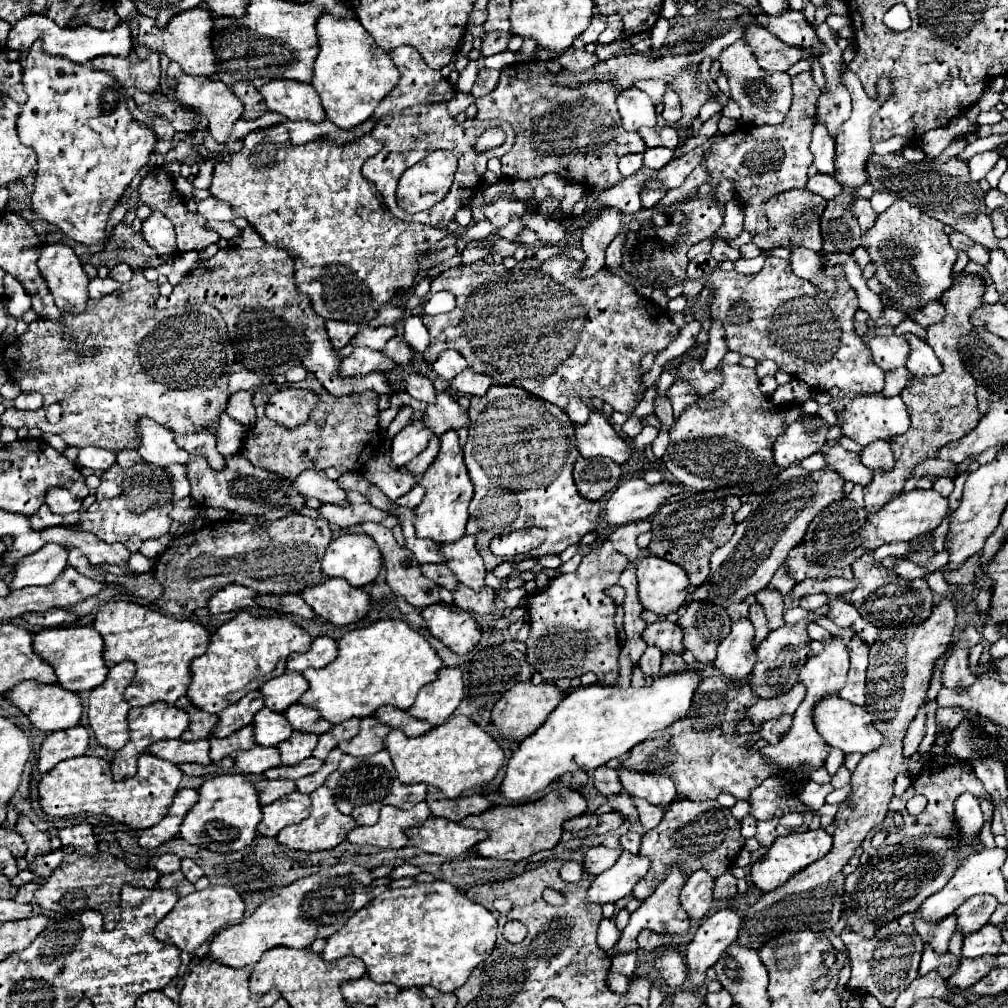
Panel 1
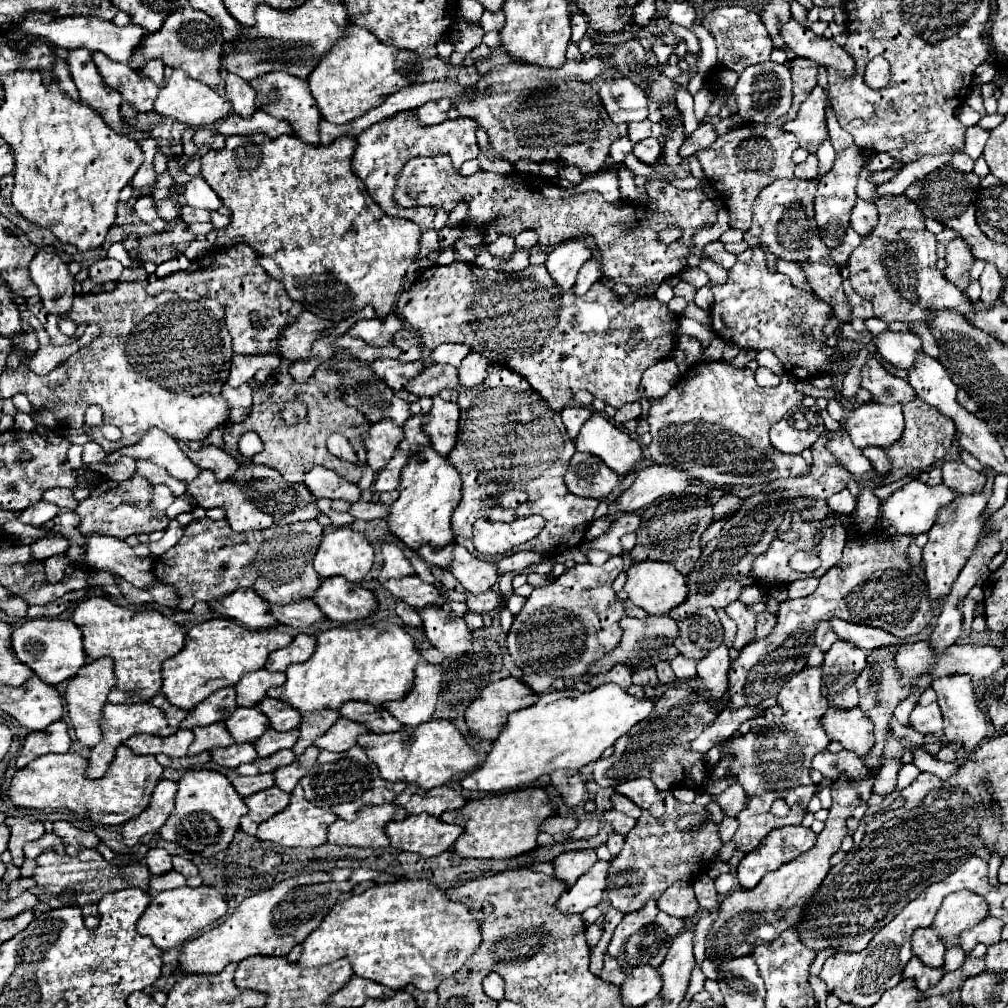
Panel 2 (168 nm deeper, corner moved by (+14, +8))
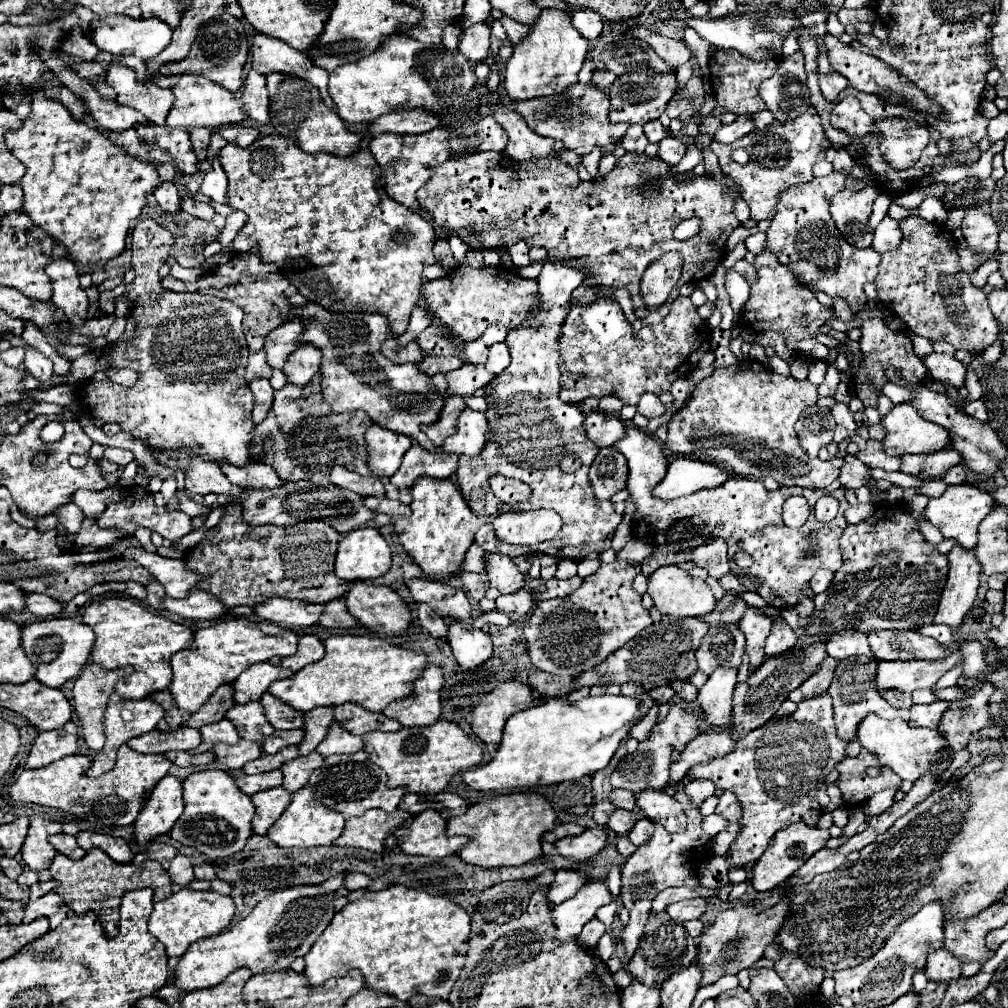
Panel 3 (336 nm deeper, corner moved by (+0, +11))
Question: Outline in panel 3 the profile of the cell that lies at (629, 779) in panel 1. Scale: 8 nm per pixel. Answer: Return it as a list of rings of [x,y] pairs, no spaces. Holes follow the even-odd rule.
[[[646,789],[636,797],[636,805],[644,811],[644,815],[650,821],[662,823],[670,833],[678,833],[686,829],[686,815],[682,805],[666,791]]]

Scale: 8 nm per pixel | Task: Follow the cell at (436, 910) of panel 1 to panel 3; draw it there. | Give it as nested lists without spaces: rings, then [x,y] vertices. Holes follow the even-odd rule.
[[[392,885],[382,891],[366,891],[362,899],[344,905],[344,909],[334,915],[328,929],[304,955],[304,973],[312,985],[322,985],[330,977],[344,977],[350,969],[360,969],[370,989],[390,993],[402,1001],[408,1001],[414,993],[448,999],[448,993],[454,987],[466,961],[468,937],[470,913],[460,905],[456,905],[448,897],[428,895],[426,891],[408,889],[404,885]]]

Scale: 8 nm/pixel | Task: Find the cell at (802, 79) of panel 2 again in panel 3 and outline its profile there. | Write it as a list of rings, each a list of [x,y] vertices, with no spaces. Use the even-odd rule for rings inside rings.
[[[812,105],[798,119],[792,119],[788,123],[774,121],[764,131],[754,129],[752,133],[744,135],[742,139],[734,141],[732,145],[720,145],[720,143],[712,141],[712,149],[720,159],[720,167],[722,167],[724,175],[728,175],[730,179],[734,179],[738,183],[740,195],[748,203],[754,221],[774,217],[776,197],[778,197],[780,191],[784,191],[786,187],[796,185],[796,183],[812,181],[814,179],[812,167],[820,159],[824,159],[824,153],[826,153],[828,147],[830,147],[830,141],[824,135],[822,125],[820,125],[820,117],[818,117],[818,113]],[[736,147],[742,147],[750,155],[750,161],[746,165],[734,163],[730,159],[730,151],[736,149]]]

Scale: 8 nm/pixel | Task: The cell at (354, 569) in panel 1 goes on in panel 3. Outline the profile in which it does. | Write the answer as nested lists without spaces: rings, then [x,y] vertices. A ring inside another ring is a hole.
[[[374,527],[350,531],[338,545],[334,573],[344,581],[376,579],[390,569],[390,547]]]

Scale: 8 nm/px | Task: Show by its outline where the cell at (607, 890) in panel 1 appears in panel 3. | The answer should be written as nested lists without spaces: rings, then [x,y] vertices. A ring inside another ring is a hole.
[[[604,879],[588,881],[572,899],[566,899],[564,903],[554,907],[554,925],[558,929],[556,937],[560,941],[576,939],[582,927],[590,919],[594,919],[598,907],[608,905],[610,901],[612,895]]]

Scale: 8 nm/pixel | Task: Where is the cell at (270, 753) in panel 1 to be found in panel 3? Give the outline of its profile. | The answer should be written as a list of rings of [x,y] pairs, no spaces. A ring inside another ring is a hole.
[[[240,739],[236,745],[224,745],[218,743],[214,749],[214,755],[218,757],[218,761],[222,761],[228,769],[240,769],[244,767],[244,763],[262,757],[262,745],[254,743],[254,741],[246,741]]]

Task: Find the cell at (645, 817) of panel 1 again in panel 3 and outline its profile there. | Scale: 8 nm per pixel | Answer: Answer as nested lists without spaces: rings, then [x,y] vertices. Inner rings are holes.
[[[614,789],[614,791],[610,793],[610,801],[612,801],[616,807],[622,807],[622,809],[640,813],[640,809],[636,807],[634,793],[630,793],[630,791],[626,791],[626,789]]]

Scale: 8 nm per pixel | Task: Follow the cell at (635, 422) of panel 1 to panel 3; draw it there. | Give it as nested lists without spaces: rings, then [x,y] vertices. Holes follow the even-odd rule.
[[[644,393],[644,397],[640,397],[640,403],[638,403],[638,413],[652,419],[652,417],[660,417],[664,413],[664,405],[662,401],[658,399],[658,395],[654,393]]]

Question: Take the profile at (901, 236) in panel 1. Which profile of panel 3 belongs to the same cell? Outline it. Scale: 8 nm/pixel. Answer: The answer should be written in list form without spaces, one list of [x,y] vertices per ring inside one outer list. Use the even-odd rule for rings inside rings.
[[[910,215],[900,221],[902,243],[884,253],[878,265],[876,291],[884,307],[894,311],[906,327],[926,339],[942,339],[954,349],[982,351],[998,339],[998,321],[990,311],[986,293],[970,283],[960,269],[956,241],[946,229],[922,217]]]

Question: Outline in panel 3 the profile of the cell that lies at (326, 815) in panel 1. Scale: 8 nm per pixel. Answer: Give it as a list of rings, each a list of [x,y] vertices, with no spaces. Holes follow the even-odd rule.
[[[300,789],[292,795],[292,803],[286,807],[286,811],[280,815],[280,819],[270,827],[268,837],[280,845],[280,847],[318,847],[318,845],[332,845],[342,829],[344,829],[344,815],[336,813],[334,809],[328,809],[324,803],[316,801],[312,797],[310,789]]]

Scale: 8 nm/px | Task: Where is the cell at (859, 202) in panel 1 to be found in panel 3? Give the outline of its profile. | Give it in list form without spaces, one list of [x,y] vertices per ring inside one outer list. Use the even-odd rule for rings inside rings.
[[[886,215],[886,217],[880,221],[880,225],[876,227],[876,231],[874,231],[872,247],[874,247],[878,253],[884,253],[884,251],[896,249],[896,245],[900,245],[900,241],[902,241],[902,231],[900,231],[900,227],[898,227],[898,221]]]

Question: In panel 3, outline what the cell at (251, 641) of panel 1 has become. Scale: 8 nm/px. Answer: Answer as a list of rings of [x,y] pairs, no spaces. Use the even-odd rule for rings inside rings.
[[[246,619],[220,621],[206,629],[198,629],[194,635],[194,643],[172,657],[174,679],[168,689],[174,695],[176,705],[180,709],[196,713],[220,685],[234,683],[238,675],[248,667],[252,667],[254,663],[264,663],[270,661],[272,657],[294,655],[296,645],[298,637],[290,629],[274,625],[258,625]]]

